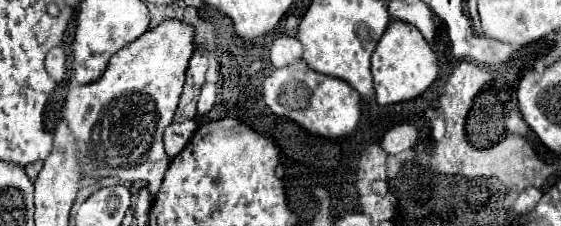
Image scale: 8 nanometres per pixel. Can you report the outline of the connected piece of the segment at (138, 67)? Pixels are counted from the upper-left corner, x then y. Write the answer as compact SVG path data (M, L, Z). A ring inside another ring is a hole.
M164 20L156 28L148 30L144 36L128 44L124 50L116 52L110 58L106 72L98 82L88 86L76 86L68 92L68 100L64 106L64 116L72 128L72 134L78 140L80 164L84 168L84 176L110 176L120 180L146 180L150 182L152 200L156 198L164 172L170 164L166 158L162 132L172 122L174 112L178 108L178 98L182 94L182 86L186 80L188 60L194 52L194 26L184 20Z

